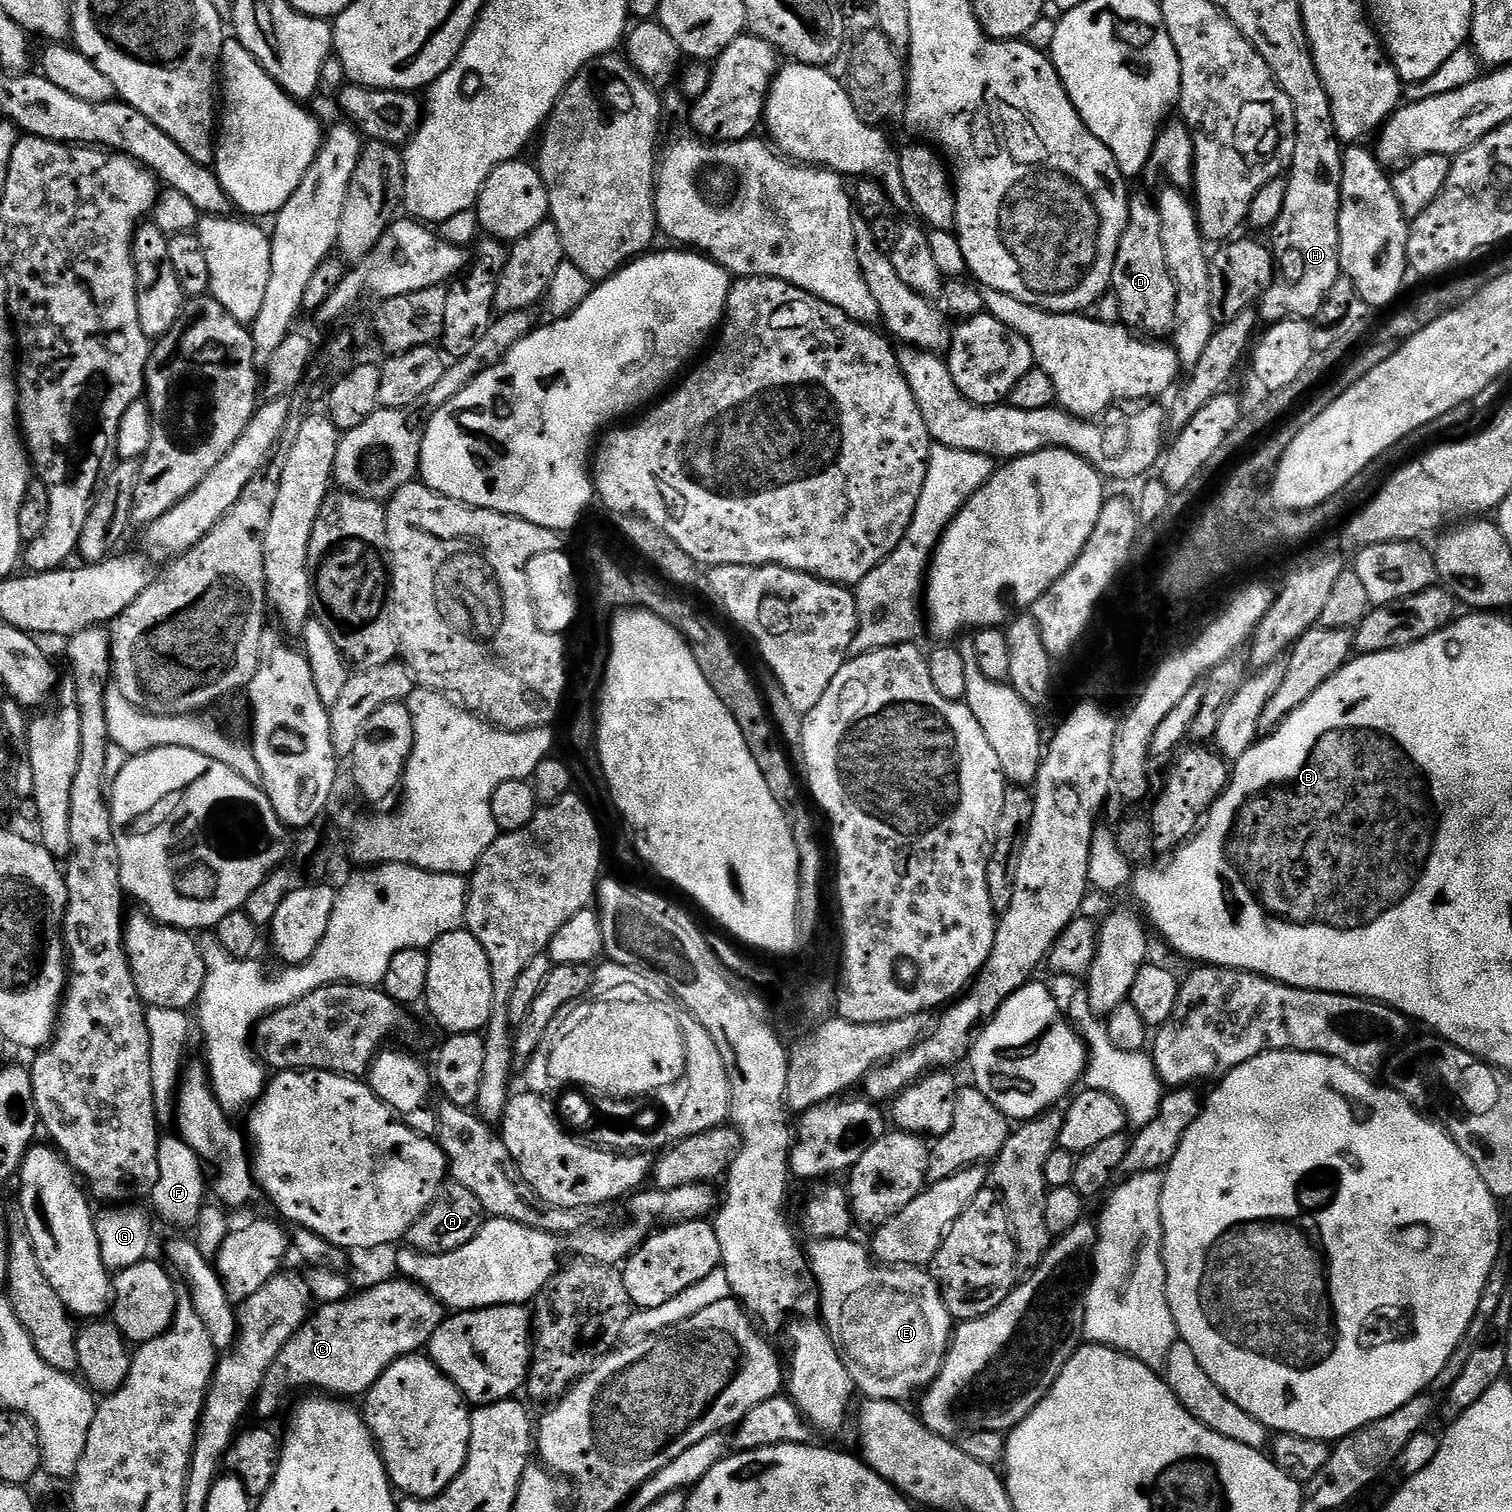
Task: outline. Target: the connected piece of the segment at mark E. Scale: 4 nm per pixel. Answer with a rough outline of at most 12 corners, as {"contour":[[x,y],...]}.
{"contour":[[812,1240],[820,1316],[865,1397],[934,1383],[954,1321],[920,1266]]}

